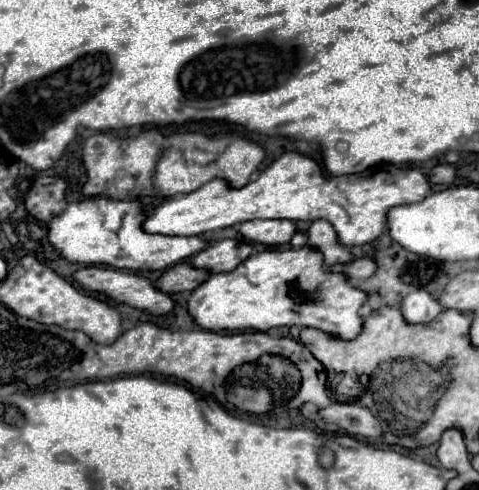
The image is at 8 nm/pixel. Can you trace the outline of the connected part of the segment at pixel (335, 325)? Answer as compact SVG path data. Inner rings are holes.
M305 245L299 249L287 247L287 249L265 249L249 259L245 259L241 265L237 265L229 273L213 273L203 285L197 287L197 291L191 293L189 299L189 313L193 319L209 331L235 331L235 329L255 329L255 331L269 331L271 327L315 327L327 333L333 333L341 339L355 339L363 331L363 317L359 315L359 309L367 301L367 293L361 289L355 289L345 273L329 273L323 265L323 255L315 251L313 247ZM293 281L299 281L301 289L305 291L307 301L295 303L289 297L289 287Z

